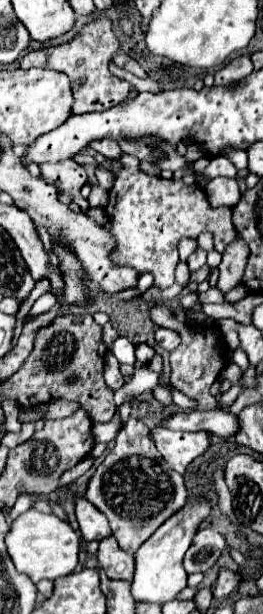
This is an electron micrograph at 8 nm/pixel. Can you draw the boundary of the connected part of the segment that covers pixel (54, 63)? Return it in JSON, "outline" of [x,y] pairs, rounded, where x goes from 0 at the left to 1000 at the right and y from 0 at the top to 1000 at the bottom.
{"outline":[[[369,29],[316,42],[308,55],[232,75],[209,78],[156,78],[133,85],[110,85],[80,98],[80,111],[179,111],[209,117],[240,117],[270,127],[278,143],[278,186],[331,186],[331,182],[392,182],[445,169],[460,169],[490,156],[490,137],[475,130],[437,127],[414,117],[414,101],[430,98],[437,85],[452,81],[452,68],[430,52],[430,39],[414,29]]]}

